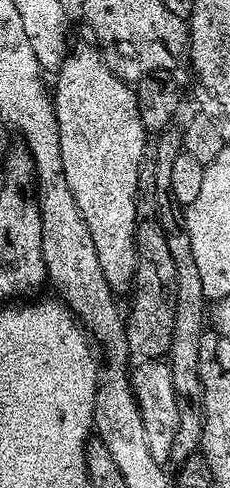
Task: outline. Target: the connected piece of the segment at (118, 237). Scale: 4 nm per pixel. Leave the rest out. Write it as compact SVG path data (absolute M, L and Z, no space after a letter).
M86 43L68 50L61 68L56 70L57 86L52 86L53 114L59 127L59 151L63 155L63 175L75 203L91 231L95 251L99 255L99 267L114 294L128 294L136 275L136 189L139 183L139 165L145 158L147 131L139 119L136 92L130 82L123 81L107 67L96 45Z

